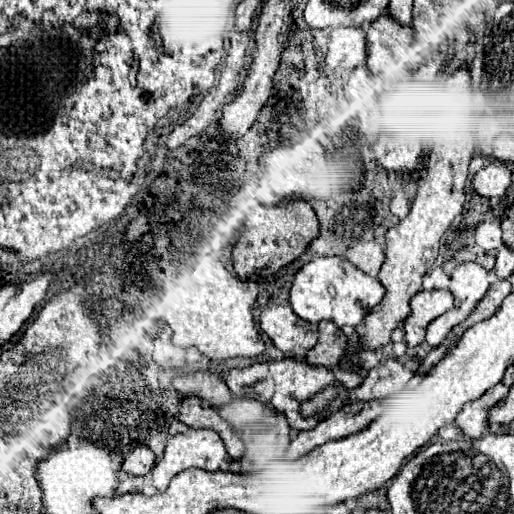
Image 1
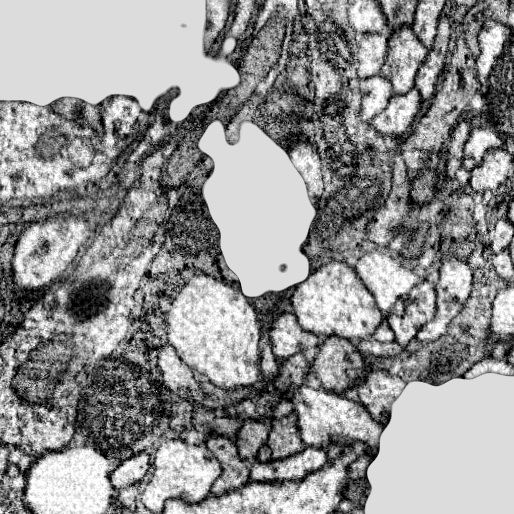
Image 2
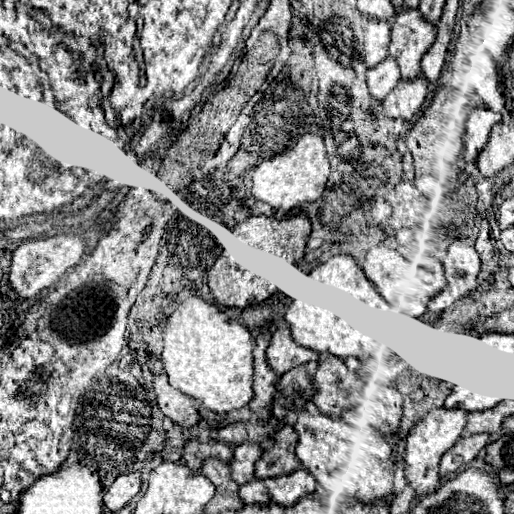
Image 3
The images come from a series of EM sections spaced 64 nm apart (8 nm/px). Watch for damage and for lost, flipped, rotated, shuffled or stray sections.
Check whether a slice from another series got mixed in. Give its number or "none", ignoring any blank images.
none

